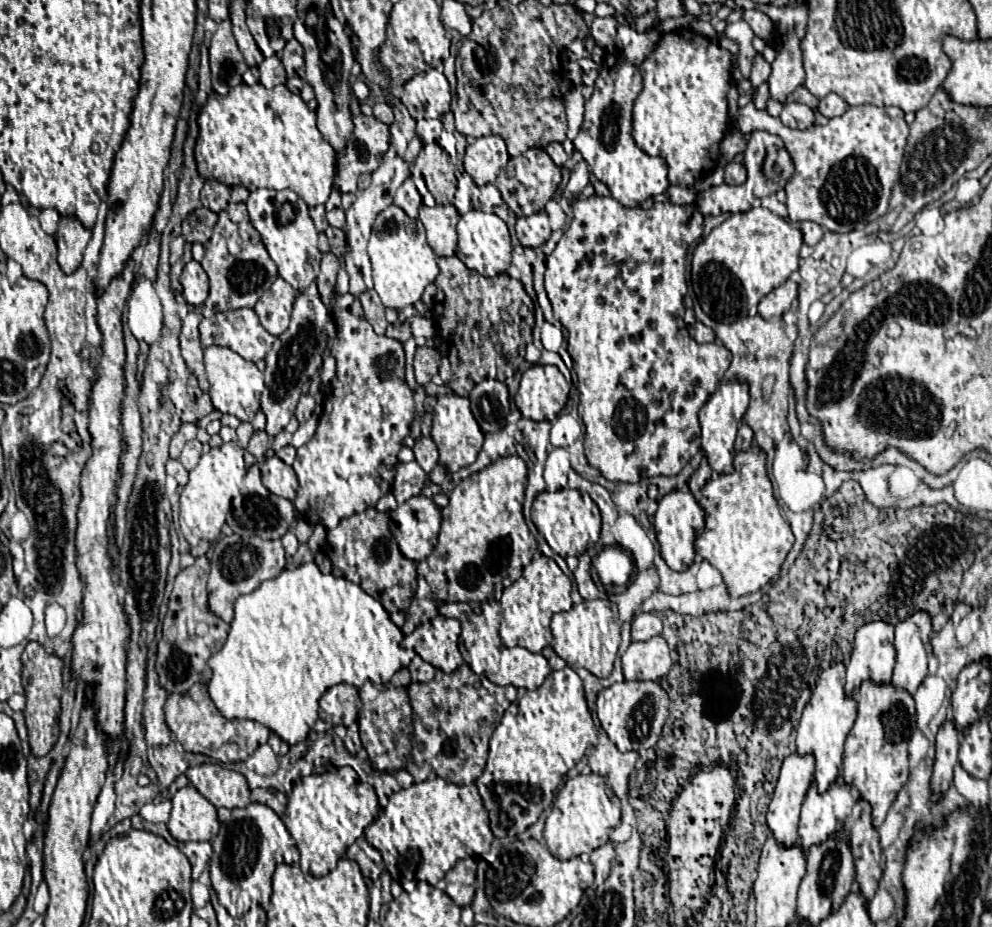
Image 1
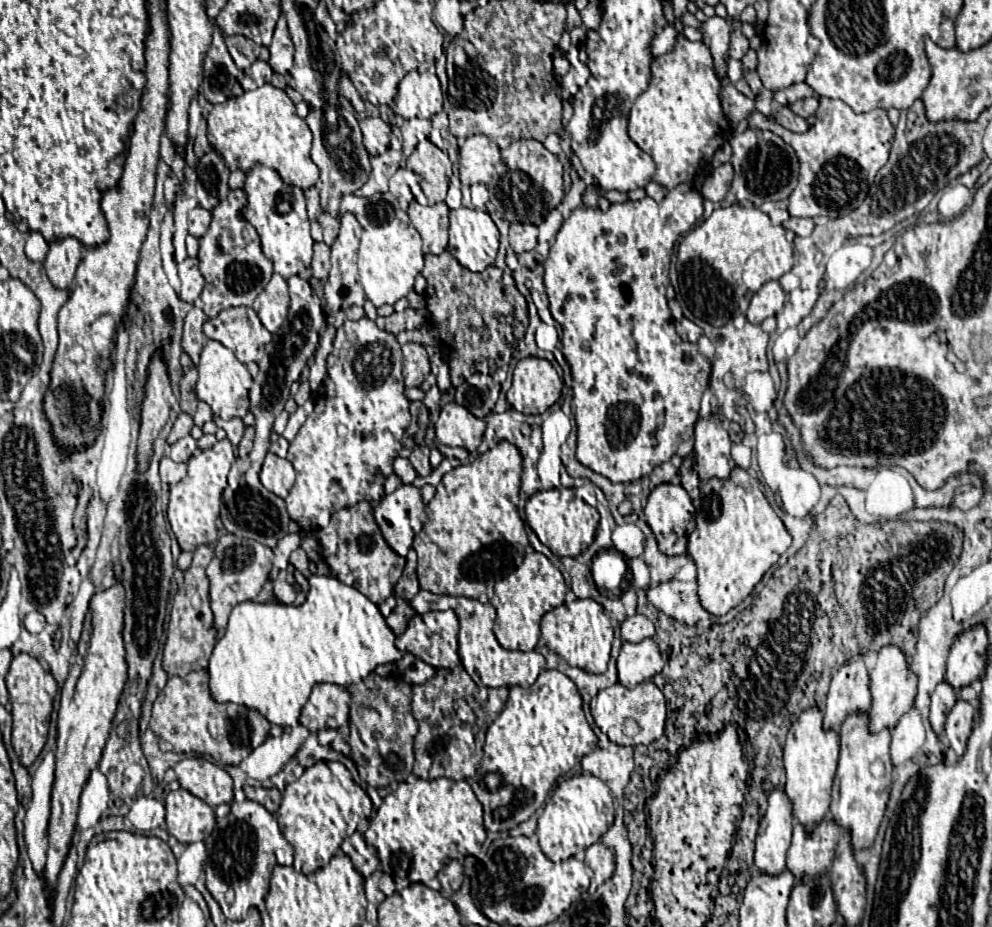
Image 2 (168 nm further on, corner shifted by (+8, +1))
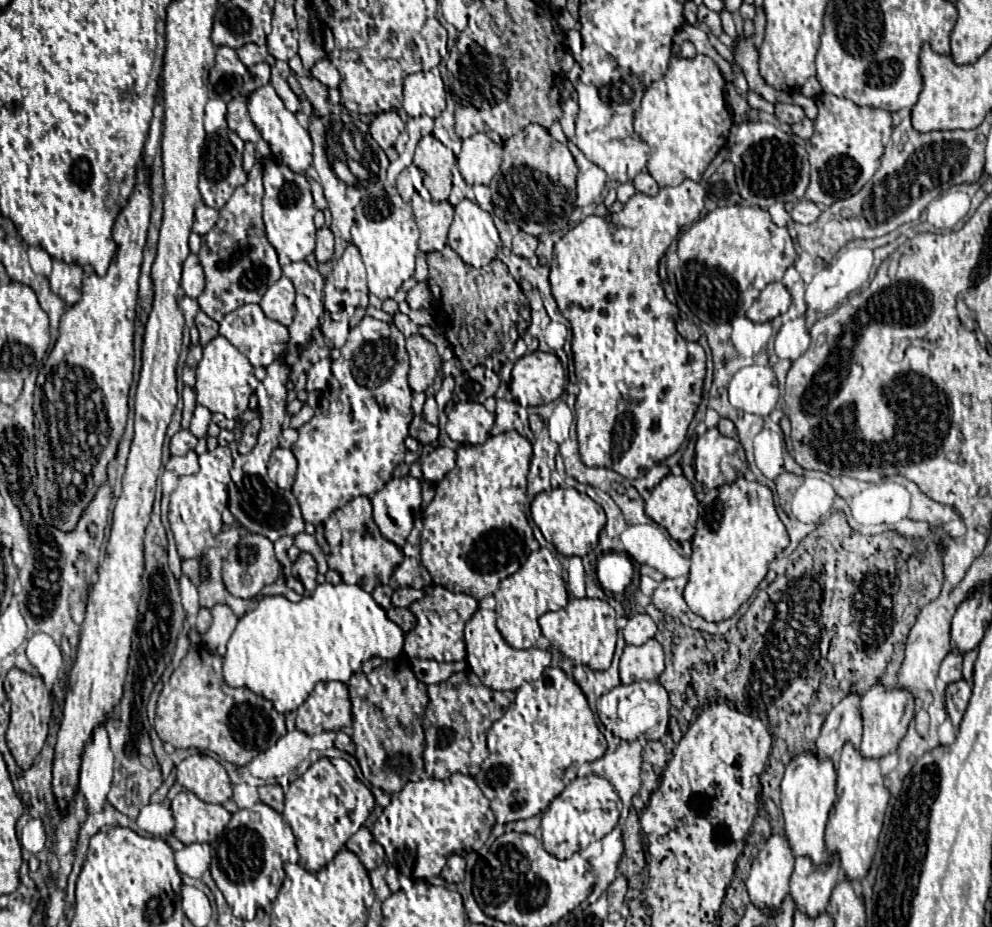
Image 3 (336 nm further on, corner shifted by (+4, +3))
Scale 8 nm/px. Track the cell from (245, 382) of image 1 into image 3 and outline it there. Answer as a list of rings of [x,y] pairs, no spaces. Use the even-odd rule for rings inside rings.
[[[216,336],[204,346],[204,356],[194,372],[198,404],[206,406],[210,412],[224,414],[226,418],[238,418],[248,408],[248,398],[258,386],[248,358],[242,356],[242,352],[238,352],[224,336]]]

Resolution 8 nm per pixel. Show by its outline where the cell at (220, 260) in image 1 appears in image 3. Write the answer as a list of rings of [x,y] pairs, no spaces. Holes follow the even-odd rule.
[[[272,156],[258,160],[258,164],[254,164],[248,182],[242,186],[240,192],[234,192],[232,198],[226,202],[226,206],[220,210],[220,220],[214,226],[216,234],[202,236],[202,248],[198,252],[198,258],[206,274],[206,286],[204,292],[198,296],[198,304],[212,320],[220,322],[224,314],[234,312],[242,304],[250,302],[258,304],[266,294],[266,290],[282,276],[276,250],[266,238],[262,222],[262,204],[260,204],[264,196],[262,168],[270,162],[274,162]]]

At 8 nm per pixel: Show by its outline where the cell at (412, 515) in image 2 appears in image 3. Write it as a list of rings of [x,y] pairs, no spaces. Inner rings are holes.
[[[410,474],[392,478],[380,492],[376,492],[372,496],[374,522],[382,536],[402,548],[406,536],[414,528],[420,502],[420,482]]]

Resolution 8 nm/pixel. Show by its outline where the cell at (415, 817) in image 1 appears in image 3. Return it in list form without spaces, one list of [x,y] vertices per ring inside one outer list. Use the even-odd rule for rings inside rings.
[[[452,774],[448,780],[426,778],[406,784],[400,794],[384,808],[372,828],[372,836],[385,851],[385,862],[400,874],[412,878],[438,876],[450,854],[468,854],[480,850],[490,836],[494,816],[490,802],[472,776]]]

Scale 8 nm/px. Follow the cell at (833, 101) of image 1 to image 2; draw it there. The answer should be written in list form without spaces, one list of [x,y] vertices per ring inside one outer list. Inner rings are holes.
[[[812,96],[812,98],[802,98],[802,100],[794,102],[794,104],[790,104],[792,112],[798,114],[798,116],[802,116],[802,118],[814,116],[816,110],[818,110],[818,106],[820,106],[820,100],[818,100],[816,96]]]

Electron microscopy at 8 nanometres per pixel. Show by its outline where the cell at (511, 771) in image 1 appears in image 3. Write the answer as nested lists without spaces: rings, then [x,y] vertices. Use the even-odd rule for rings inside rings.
[[[546,668],[546,672],[534,680],[526,682],[516,690],[516,700],[504,712],[500,720],[488,730],[488,750],[490,762],[480,768],[476,782],[484,796],[490,800],[490,808],[496,814],[498,824],[532,818],[548,808],[548,804],[564,790],[564,786],[576,778],[576,766],[584,762],[594,762],[606,752],[606,738],[596,726],[594,714],[588,708],[586,696],[580,686],[570,680],[562,668]]]

